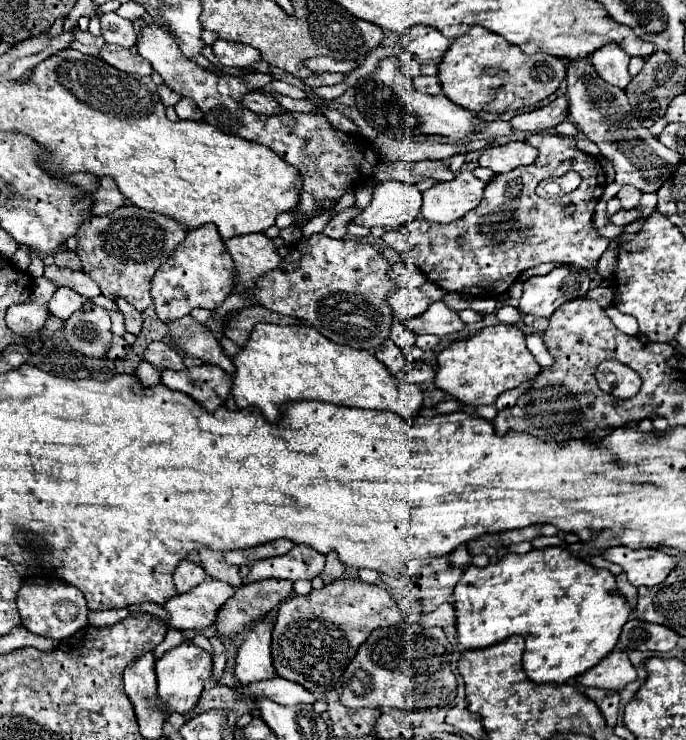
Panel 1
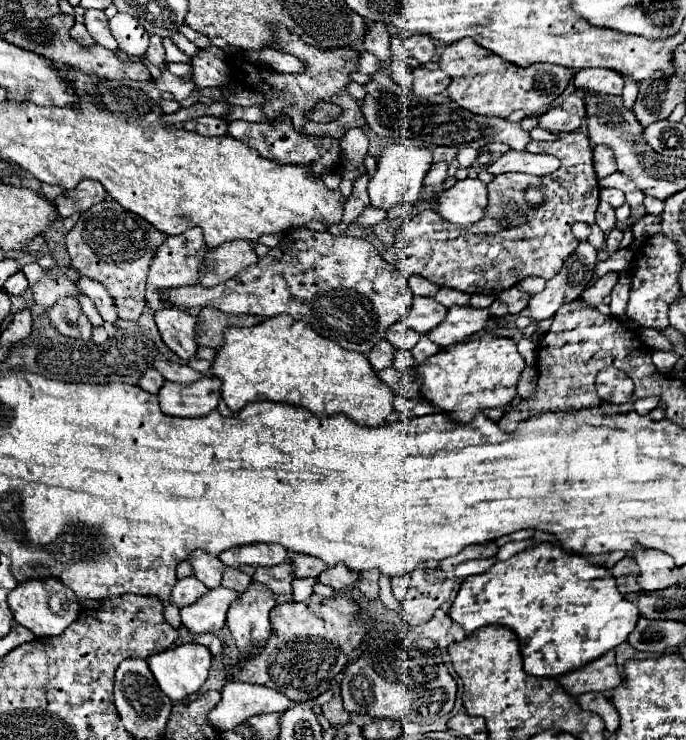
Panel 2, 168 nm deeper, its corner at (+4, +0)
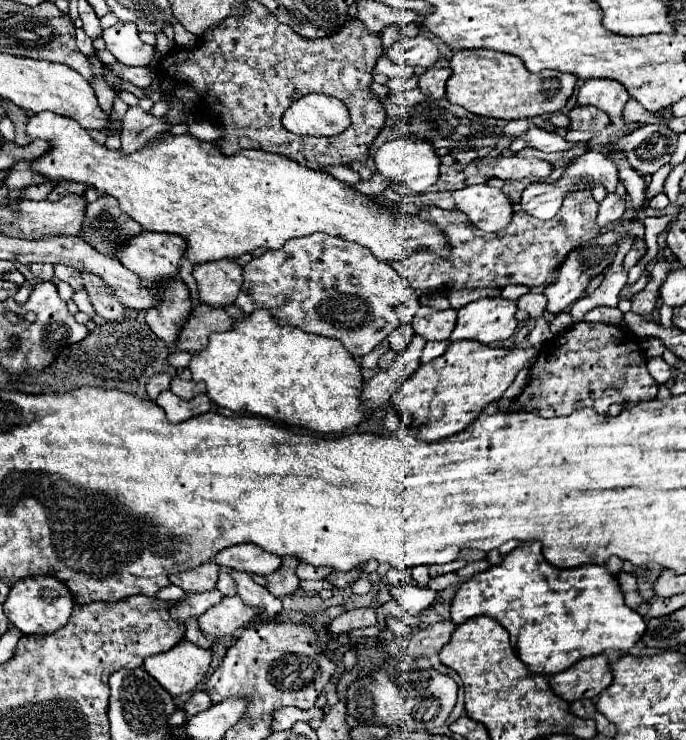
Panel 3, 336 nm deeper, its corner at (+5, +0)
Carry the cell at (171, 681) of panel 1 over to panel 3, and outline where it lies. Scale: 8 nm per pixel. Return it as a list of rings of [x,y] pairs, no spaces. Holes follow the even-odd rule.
[[[181,640],[169,652],[149,656],[143,668],[171,694],[191,694],[205,678],[211,664],[211,650]]]

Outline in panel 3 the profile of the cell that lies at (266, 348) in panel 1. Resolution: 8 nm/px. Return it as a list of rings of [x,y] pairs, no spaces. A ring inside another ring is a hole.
[[[255,310],[243,318],[237,318],[235,328],[209,336],[205,350],[193,354],[189,370],[195,382],[207,384],[207,396],[217,406],[229,410],[247,410],[259,414],[273,422],[283,422],[289,426],[301,426],[321,434],[343,432],[355,428],[365,420],[361,410],[359,392],[363,390],[361,368],[355,358],[337,340],[307,334],[295,326],[279,326],[277,320],[263,310]]]

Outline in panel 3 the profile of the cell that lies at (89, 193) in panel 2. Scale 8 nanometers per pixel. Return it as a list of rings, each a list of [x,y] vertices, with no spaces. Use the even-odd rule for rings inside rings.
[[[61,182],[61,184],[57,184],[55,188],[53,188],[53,192],[47,196],[47,200],[51,200],[51,202],[55,202],[55,200],[59,200],[61,196],[67,196],[67,194],[85,194],[85,184],[79,184],[79,182]]]

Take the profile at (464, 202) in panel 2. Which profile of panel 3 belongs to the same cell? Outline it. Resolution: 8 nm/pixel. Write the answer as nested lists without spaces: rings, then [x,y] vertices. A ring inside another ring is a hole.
[[[487,184],[465,186],[463,190],[453,192],[453,198],[457,210],[465,212],[469,220],[485,232],[501,232],[507,228],[507,222],[511,222],[513,204],[501,188]]]

